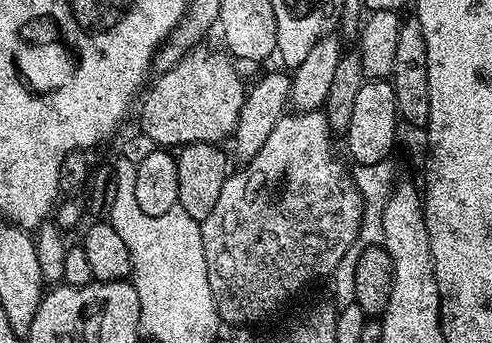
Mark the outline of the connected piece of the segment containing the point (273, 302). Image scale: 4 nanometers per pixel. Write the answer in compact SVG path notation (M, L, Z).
M320 109L289 112L280 118L274 131L270 131L270 135L258 155L243 162L237 173L236 170L229 172L226 183L222 183L222 192L218 195L218 203L214 203L214 211L210 211L210 215L206 215L206 219L200 222L200 230L202 231L202 251L206 255L206 275L210 279L210 291L216 300L216 310L220 320L225 326L252 327L255 326L252 325L255 321L266 320L271 313L278 312L299 289L306 288L311 281L316 281L319 277L331 278L338 263L342 263L342 255L346 255L346 251L354 243L362 223L364 204L349 166L346 167L340 162L340 157L336 154L336 145L332 140L334 140L334 134L328 117Z

